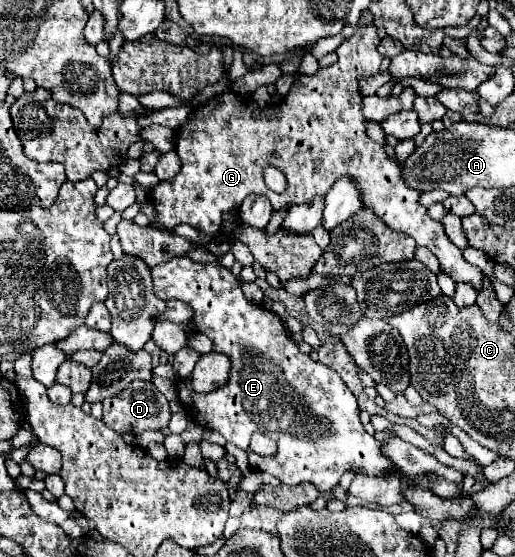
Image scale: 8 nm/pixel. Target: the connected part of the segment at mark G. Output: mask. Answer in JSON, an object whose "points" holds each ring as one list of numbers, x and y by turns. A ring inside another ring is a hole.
{"points":[[370,26,358,28,354,36,350,36,338,46,336,64,320,68,314,76,296,78,288,96,278,104,260,108,254,100,248,102,246,98,240,98,234,92,224,92,212,98,210,102,206,102,204,106,192,108,186,124,180,126,176,134,176,154,182,160,182,172,174,176,172,180,158,182,150,190,150,200,156,212,156,216,150,220,150,226,164,230,164,232,172,232,174,226,178,226,180,222,186,222,192,228,202,230,214,240,218,240,222,234,222,222,224,222,222,214,238,210,242,200,252,192,264,194,270,200,274,210,282,210,286,206,306,204,316,196,322,198,340,176,350,176,360,186,362,204,366,208,372,208,374,214,388,228,412,236,418,246,424,246,430,252,434,252,434,256,440,262,440,268,446,274,450,274,456,282,470,282,478,292,482,292,482,286,484,286,482,272,464,260,462,250,454,246,450,238,446,238,444,226,432,220,426,208,418,204,418,192,410,190,402,182,400,166,388,160,384,148,366,134,366,118,362,114,362,94,358,90,358,80,364,76,364,72,378,74,380,62,382,62,382,56,376,50,378,44,380,44,380,38,376,36,376,30,370,30],[266,166,276,166,288,178,288,188,282,194,272,192,266,186,264,176,262,176,262,170]]}

